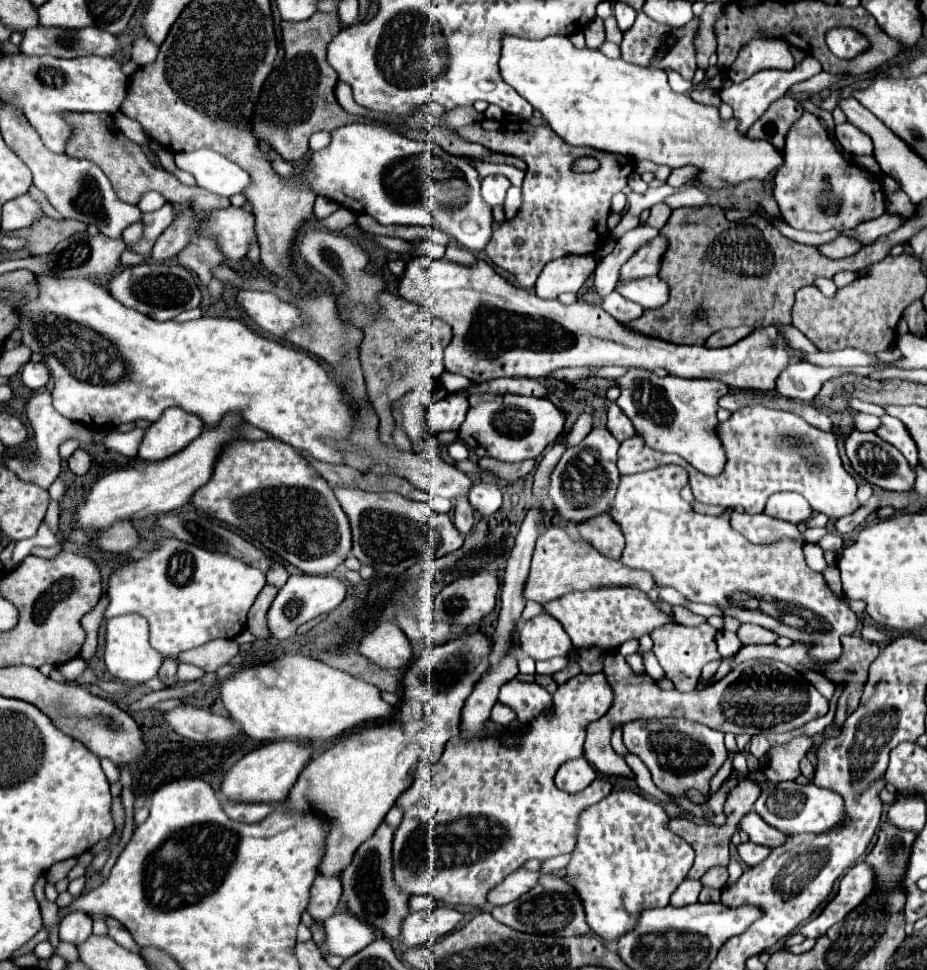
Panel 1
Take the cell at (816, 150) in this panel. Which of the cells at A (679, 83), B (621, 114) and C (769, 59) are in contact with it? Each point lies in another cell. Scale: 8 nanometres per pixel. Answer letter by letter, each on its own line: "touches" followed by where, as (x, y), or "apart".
A: apart
B: touches (775, 172)
C: apart

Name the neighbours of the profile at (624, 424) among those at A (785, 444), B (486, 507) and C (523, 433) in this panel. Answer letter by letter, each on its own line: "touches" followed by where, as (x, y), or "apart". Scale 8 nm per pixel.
A: touches (628, 437)
B: apart
C: apart

